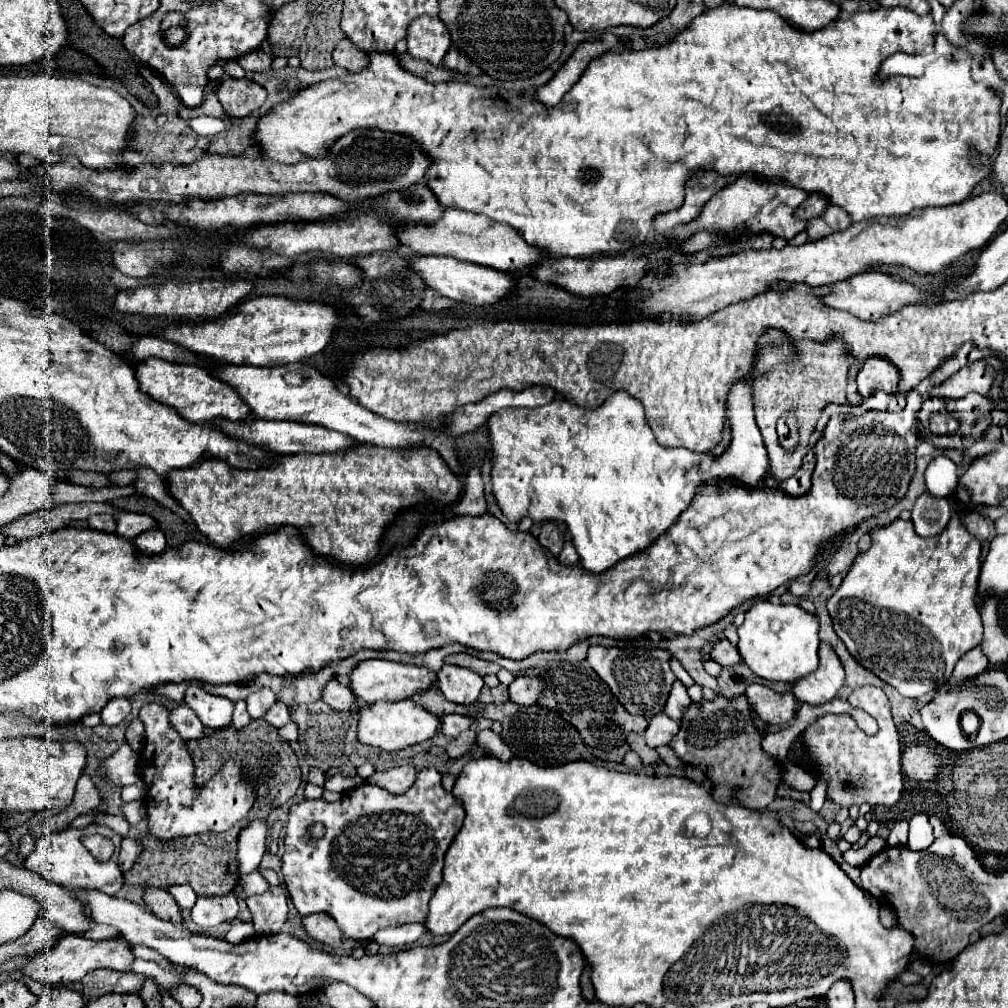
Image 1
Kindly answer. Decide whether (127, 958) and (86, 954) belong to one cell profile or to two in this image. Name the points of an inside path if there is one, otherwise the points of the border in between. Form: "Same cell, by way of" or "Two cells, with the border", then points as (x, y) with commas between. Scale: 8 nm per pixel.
Same cell, by way of (106, 959)

